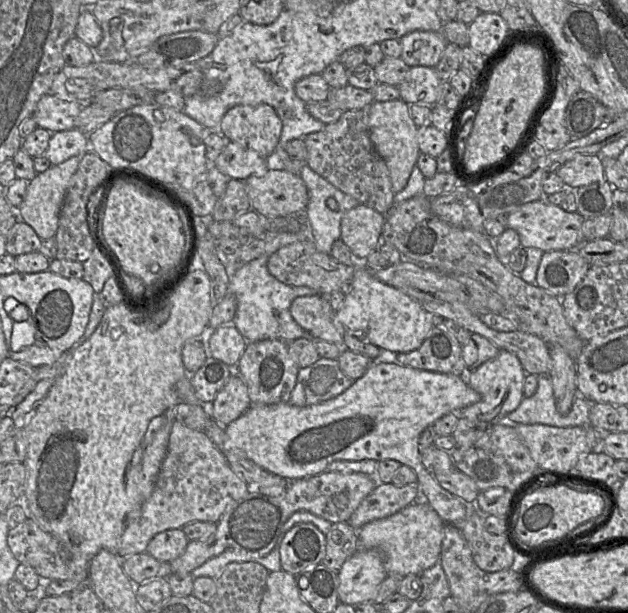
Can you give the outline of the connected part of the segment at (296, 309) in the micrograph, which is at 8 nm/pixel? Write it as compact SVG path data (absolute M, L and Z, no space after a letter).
M320 295L297 297L289 308L295 322L308 332L311 339L320 339L344 348L343 336L333 324L335 313L327 297Z

